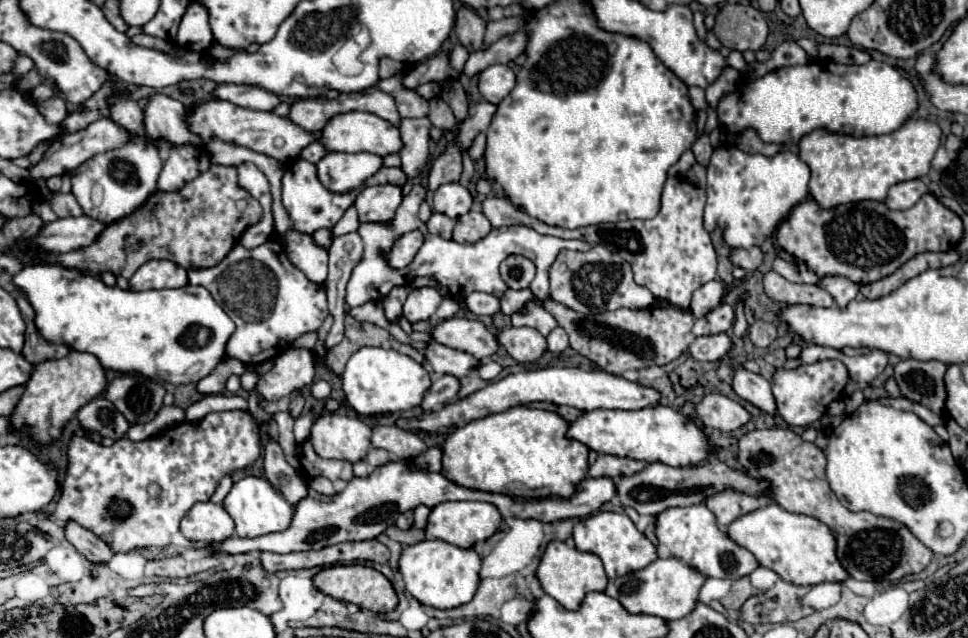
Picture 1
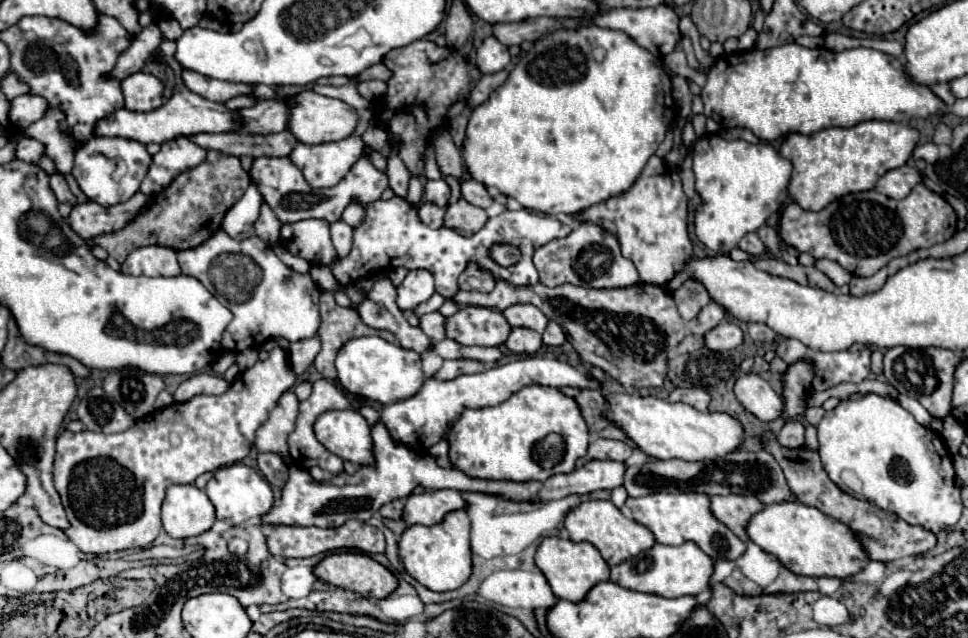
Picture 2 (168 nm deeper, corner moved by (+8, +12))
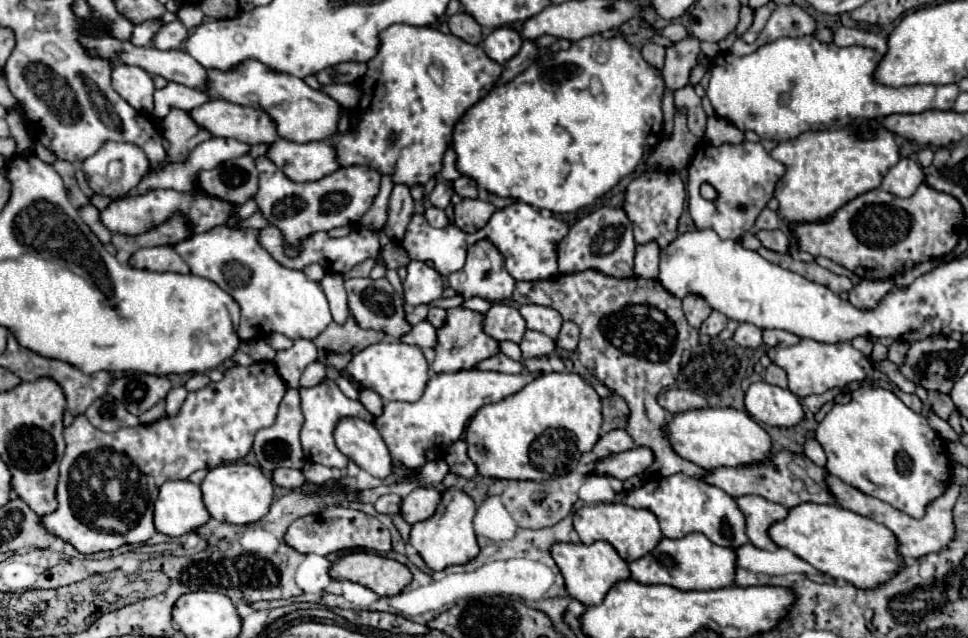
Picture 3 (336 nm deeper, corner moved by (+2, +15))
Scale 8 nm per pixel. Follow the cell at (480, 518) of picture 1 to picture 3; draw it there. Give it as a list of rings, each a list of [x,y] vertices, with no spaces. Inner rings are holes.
[[[415,488],[407,498],[403,498],[401,502],[401,516],[409,522],[421,522],[427,520],[435,514],[439,502],[441,502],[443,494],[435,488],[427,490],[427,488]]]

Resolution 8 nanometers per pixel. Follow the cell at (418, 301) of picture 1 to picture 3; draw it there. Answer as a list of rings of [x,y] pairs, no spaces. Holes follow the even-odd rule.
[[[409,262],[407,278],[403,282],[405,304],[431,304],[443,296],[443,278],[439,272],[423,262]]]

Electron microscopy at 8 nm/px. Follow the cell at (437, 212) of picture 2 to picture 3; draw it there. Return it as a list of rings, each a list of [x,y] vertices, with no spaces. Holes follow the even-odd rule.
[[[429,206],[429,208],[425,210],[425,218],[429,220],[429,224],[431,224],[433,228],[445,228],[445,226],[449,224],[449,218],[445,216],[445,212],[443,212],[441,208],[435,208],[435,206]]]

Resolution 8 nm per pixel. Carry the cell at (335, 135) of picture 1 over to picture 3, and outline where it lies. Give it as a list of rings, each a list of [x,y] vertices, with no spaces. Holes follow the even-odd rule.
[[[247,60],[231,72],[207,72],[211,76],[209,94],[233,104],[247,104],[253,108],[263,108],[277,124],[281,138],[291,142],[315,142],[329,140],[337,132],[341,104],[321,90],[313,90],[297,76],[283,76],[281,72],[271,72],[257,60]]]

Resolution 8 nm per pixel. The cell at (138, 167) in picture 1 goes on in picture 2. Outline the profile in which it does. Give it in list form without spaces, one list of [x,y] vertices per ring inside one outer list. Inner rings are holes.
[[[101,137],[101,139],[91,139],[79,151],[75,151],[75,167],[71,173],[77,179],[81,191],[91,201],[109,207],[131,199],[139,191],[139,185],[147,175],[149,165],[151,165],[151,155],[147,153],[143,143],[131,139]]]

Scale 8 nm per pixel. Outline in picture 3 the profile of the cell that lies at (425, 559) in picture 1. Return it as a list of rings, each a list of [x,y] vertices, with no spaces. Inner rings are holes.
[[[447,490],[447,492],[443,492],[443,500],[441,500],[435,516],[411,526],[409,544],[419,552],[419,556],[431,570],[439,572],[449,566],[463,566],[479,554],[477,538],[473,532],[475,510],[477,510],[475,502],[465,492]]]

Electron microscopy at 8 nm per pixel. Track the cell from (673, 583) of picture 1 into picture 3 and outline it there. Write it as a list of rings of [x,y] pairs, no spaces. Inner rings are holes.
[[[693,532],[679,540],[663,538],[647,556],[629,562],[629,572],[639,584],[667,584],[677,590],[725,588],[731,586],[735,578],[735,552],[731,548],[711,544],[707,536]]]

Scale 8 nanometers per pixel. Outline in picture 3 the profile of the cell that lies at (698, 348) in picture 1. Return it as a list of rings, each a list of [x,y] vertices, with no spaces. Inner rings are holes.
[[[739,324],[733,334],[733,340],[745,348],[757,348],[763,342],[761,334],[763,334],[763,330],[753,324]]]

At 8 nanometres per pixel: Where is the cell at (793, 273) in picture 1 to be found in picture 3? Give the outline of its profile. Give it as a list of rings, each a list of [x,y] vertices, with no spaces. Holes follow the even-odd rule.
[[[765,208],[759,214],[759,220],[755,222],[755,228],[757,230],[777,230],[779,228],[779,216],[777,216],[777,212]]]

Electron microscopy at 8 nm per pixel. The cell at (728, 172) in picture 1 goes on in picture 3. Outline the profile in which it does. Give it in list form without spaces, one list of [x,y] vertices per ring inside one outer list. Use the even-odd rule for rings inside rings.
[[[703,142],[689,168],[689,184],[687,184],[687,196],[689,196],[689,214],[699,230],[715,230],[721,240],[739,240],[745,232],[749,232],[755,226],[757,216],[763,208],[767,208],[767,202],[775,194],[777,182],[785,174],[785,166],[777,160],[773,160],[761,144],[753,142],[739,142],[739,144],[721,144],[713,146],[709,142]],[[701,184],[711,184],[717,190],[715,200],[705,200],[699,194]]]

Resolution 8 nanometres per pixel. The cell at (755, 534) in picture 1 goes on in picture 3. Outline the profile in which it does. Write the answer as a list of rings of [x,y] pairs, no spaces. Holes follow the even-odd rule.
[[[805,502],[789,508],[789,514],[783,520],[771,524],[769,538],[819,572],[829,574],[835,580],[851,582],[857,588],[875,588],[875,584],[889,580],[901,566],[897,540],[885,526],[835,504]]]

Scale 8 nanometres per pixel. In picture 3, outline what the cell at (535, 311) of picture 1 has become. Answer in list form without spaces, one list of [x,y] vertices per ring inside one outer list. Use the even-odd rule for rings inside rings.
[[[527,304],[527,306],[521,306],[519,312],[525,318],[527,328],[539,330],[539,332],[551,336],[551,338],[555,338],[559,334],[559,328],[563,324],[563,318],[553,308],[537,306],[537,304]]]

